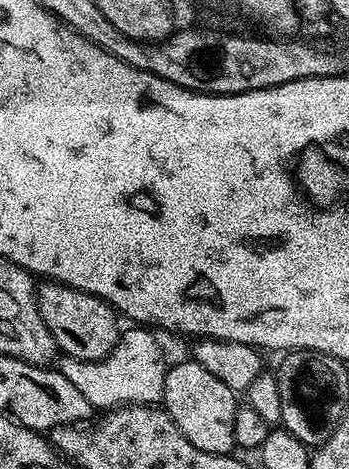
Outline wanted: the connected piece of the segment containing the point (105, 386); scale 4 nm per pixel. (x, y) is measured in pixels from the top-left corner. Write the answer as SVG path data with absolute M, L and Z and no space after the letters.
M139 326L128 328L121 333L112 352L100 361L78 361L68 357L59 361L61 374L79 389L84 400L88 400L88 404L92 404L96 410L126 405L157 405L162 401L164 352L151 329Z

